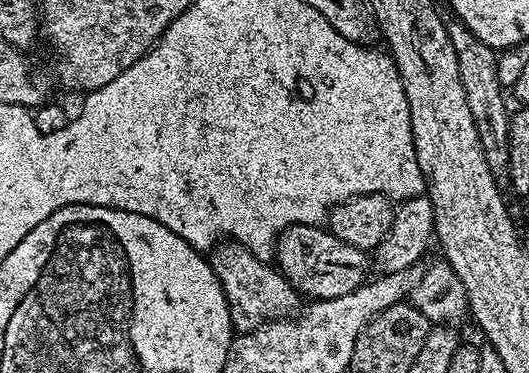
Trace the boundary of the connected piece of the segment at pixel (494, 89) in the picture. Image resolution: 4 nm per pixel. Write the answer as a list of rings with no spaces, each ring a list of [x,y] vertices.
[[[445,16],[444,21],[448,39],[452,42],[452,49],[456,49],[456,65],[460,65],[460,81],[468,97],[468,109],[472,109],[472,121],[482,142],[488,169],[492,169],[495,177],[509,176],[510,115],[508,110],[506,111],[506,99],[502,96],[503,85],[498,80],[498,55],[495,48],[484,45],[484,41],[480,41],[455,16]]]

